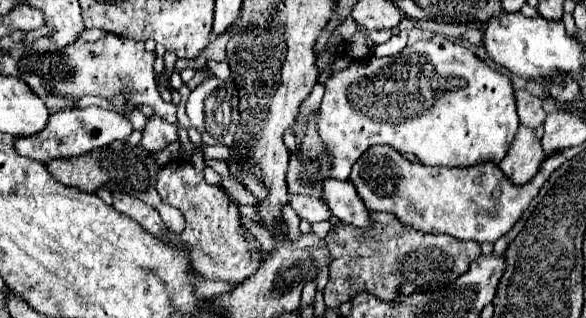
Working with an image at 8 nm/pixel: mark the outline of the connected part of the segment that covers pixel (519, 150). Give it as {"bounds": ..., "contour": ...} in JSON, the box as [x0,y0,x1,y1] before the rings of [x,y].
{"bounds":[500,124,544,184],"contour":[[[520,124],[504,160],[500,162],[500,170],[508,174],[514,184],[526,184],[538,172],[542,160],[544,150],[536,132]]]}

